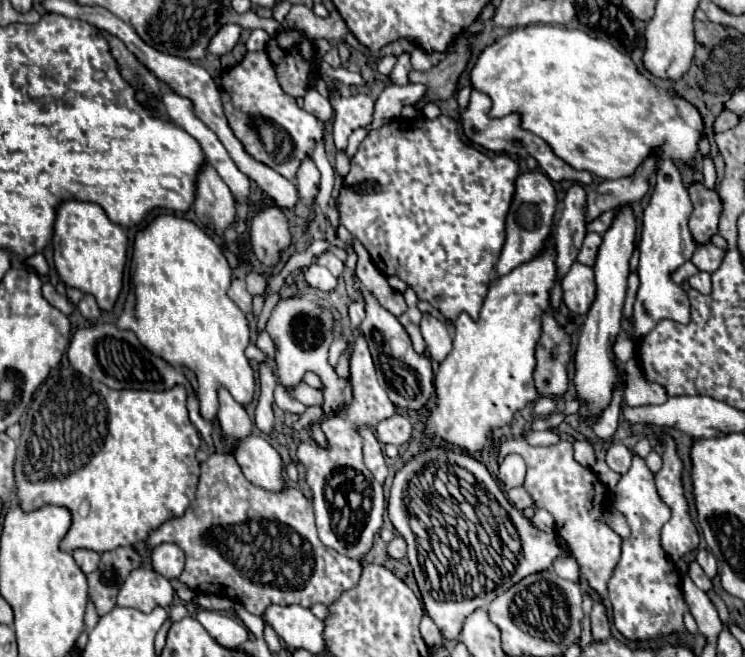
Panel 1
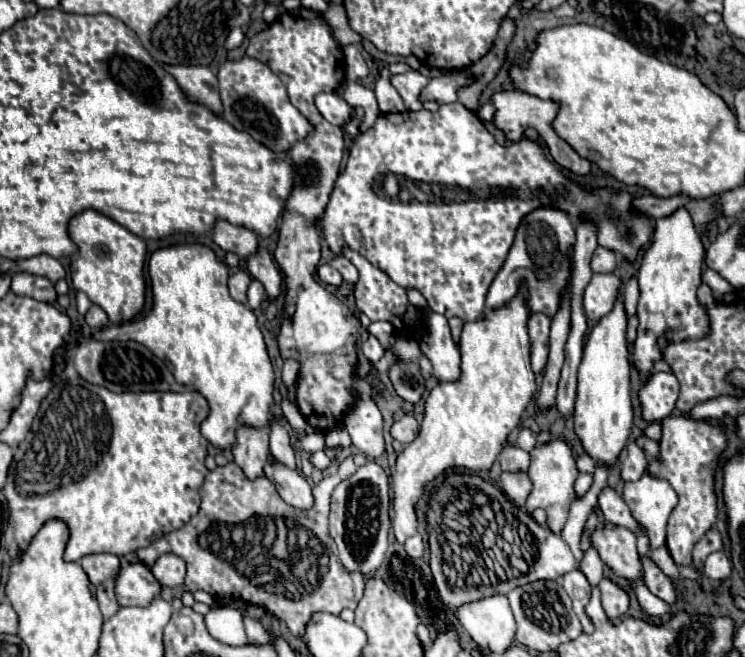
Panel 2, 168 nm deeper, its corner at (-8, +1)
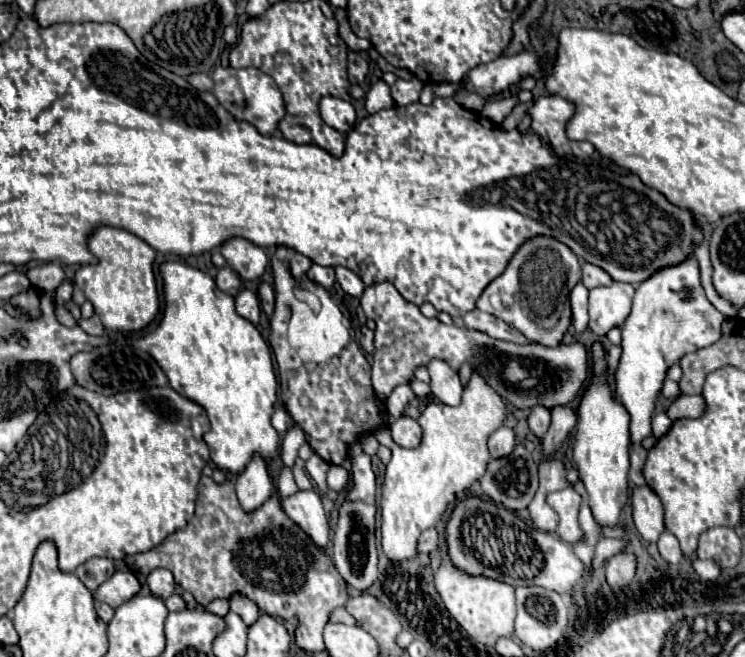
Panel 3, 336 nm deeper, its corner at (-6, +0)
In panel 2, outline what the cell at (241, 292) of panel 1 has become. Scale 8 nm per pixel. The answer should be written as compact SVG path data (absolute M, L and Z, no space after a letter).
M245 271L233 273L231 279L229 279L229 293L231 293L231 297L235 301L247 305L247 289L249 289L249 283L251 283L251 275L249 273L245 273Z

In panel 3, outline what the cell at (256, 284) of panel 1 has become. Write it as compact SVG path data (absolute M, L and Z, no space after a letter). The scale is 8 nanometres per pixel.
M241 290L237 296L235 296L235 312L249 320L251 324L257 324L259 322L259 314L261 314L261 308L259 308L259 300L257 300L257 294L253 290Z

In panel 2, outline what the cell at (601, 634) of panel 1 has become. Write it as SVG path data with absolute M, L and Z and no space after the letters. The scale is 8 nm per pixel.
M603 579L599 583L599 589L601 589L601 603L603 603L603 609L605 609L605 615L609 621L621 617L629 609L627 593L623 589L619 589L613 581Z

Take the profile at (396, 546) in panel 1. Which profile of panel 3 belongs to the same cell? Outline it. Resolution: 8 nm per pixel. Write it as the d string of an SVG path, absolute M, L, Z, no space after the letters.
M429 528L421 534L421 540L419 540L419 554L429 554L433 552L435 548L439 546L439 534L435 528Z

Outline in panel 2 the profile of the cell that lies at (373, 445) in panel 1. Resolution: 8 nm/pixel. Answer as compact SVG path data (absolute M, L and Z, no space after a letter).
M355 375L353 389L358 395L355 407L343 419L355 449L359 449L367 459L379 459L385 455L385 439L383 439L383 417L372 398L372 391L359 376Z

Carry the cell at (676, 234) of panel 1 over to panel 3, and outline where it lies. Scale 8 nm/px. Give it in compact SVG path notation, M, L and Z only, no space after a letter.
M695 256L679 266L671 266L653 274L647 282L635 288L633 310L621 330L623 352L615 372L615 398L631 416L633 444L641 444L641 440L653 436L651 418L655 414L667 370L681 362L685 354L697 352L717 342L721 338L721 324L725 318L727 316L721 314L703 292Z

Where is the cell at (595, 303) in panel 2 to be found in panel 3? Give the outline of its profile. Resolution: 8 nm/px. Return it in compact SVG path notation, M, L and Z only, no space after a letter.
M613 282L605 288L593 288L589 292L589 328L597 336L605 336L611 328L623 326L631 312L633 286Z

